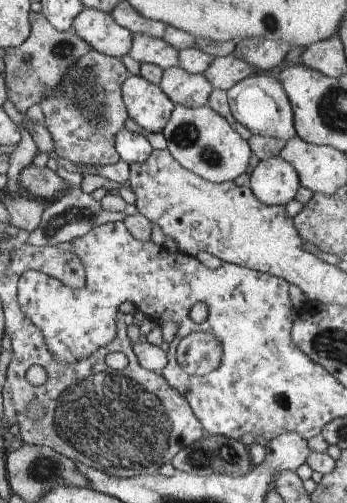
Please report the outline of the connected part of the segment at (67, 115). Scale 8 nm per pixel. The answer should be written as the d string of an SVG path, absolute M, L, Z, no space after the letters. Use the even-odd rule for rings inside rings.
M91 50L69 68L55 92L42 98L40 107L46 125L52 130L57 156L77 165L104 166L120 161L114 138L125 129L126 120L130 117L122 99L122 85L129 75L120 58Z

